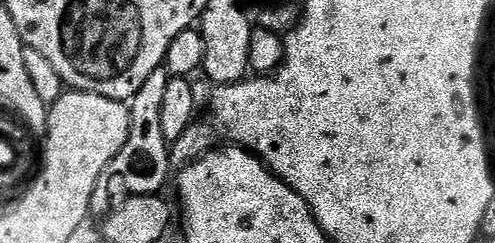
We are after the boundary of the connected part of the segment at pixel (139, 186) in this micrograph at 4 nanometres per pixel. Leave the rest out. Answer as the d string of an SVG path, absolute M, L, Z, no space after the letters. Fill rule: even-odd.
M161 67L142 83L142 87L130 102L130 135L126 139L126 147L110 159L106 171L98 179L92 196L93 214L107 215L112 212L114 203L124 201L128 197L150 197L161 192L160 188L168 181L168 169L173 168L170 156L170 143L166 135L162 135L162 98L169 79L167 69Z

